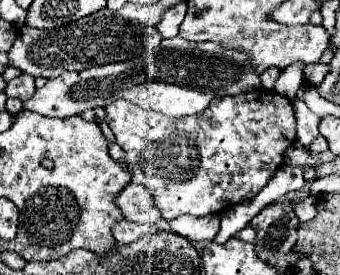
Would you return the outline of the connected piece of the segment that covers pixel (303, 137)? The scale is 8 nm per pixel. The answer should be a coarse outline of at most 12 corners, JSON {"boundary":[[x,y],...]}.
{"boundary":[[294,99],[298,141],[308,149],[318,135],[320,117]]}

